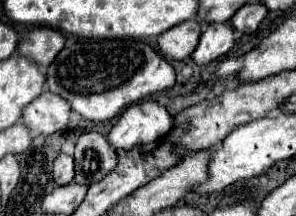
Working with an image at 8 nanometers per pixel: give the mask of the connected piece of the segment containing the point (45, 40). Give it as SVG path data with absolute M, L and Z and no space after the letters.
M31 28L21 36L17 52L19 56L33 60L41 70L45 70L63 46L65 38L61 32L55 32L51 28Z

